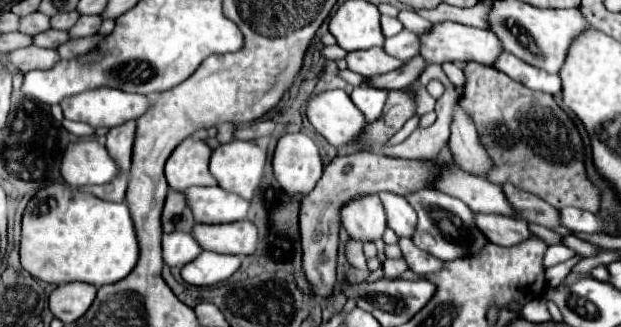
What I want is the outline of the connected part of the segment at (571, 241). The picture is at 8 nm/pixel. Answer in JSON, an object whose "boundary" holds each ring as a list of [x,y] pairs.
{"boundary":[[[573,234],[563,237],[562,243],[567,247],[573,249],[576,254],[583,255],[584,257],[595,256],[600,252],[603,252],[603,248],[595,246],[586,242]]]}

